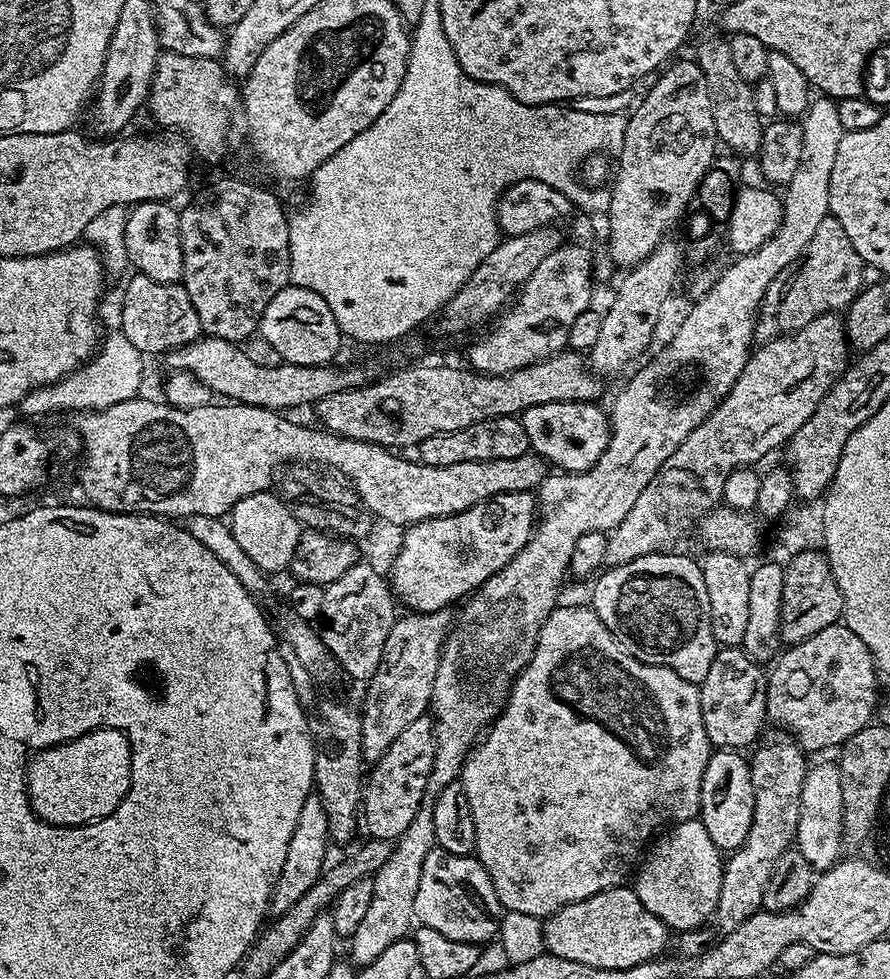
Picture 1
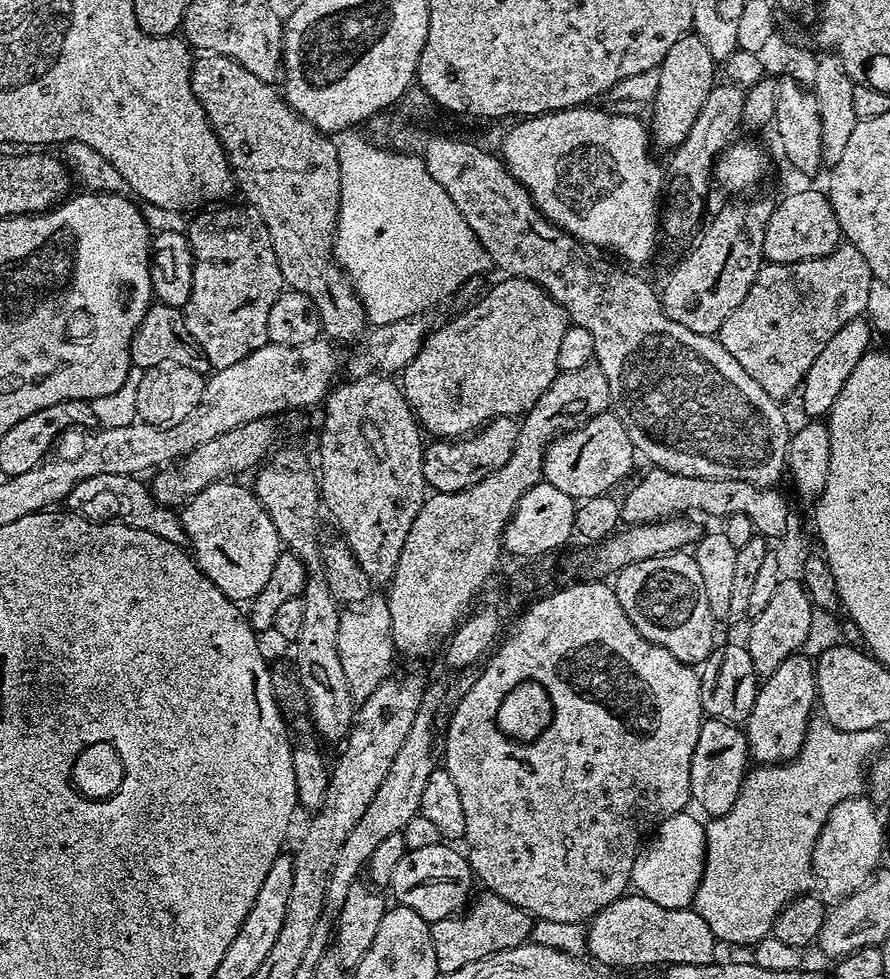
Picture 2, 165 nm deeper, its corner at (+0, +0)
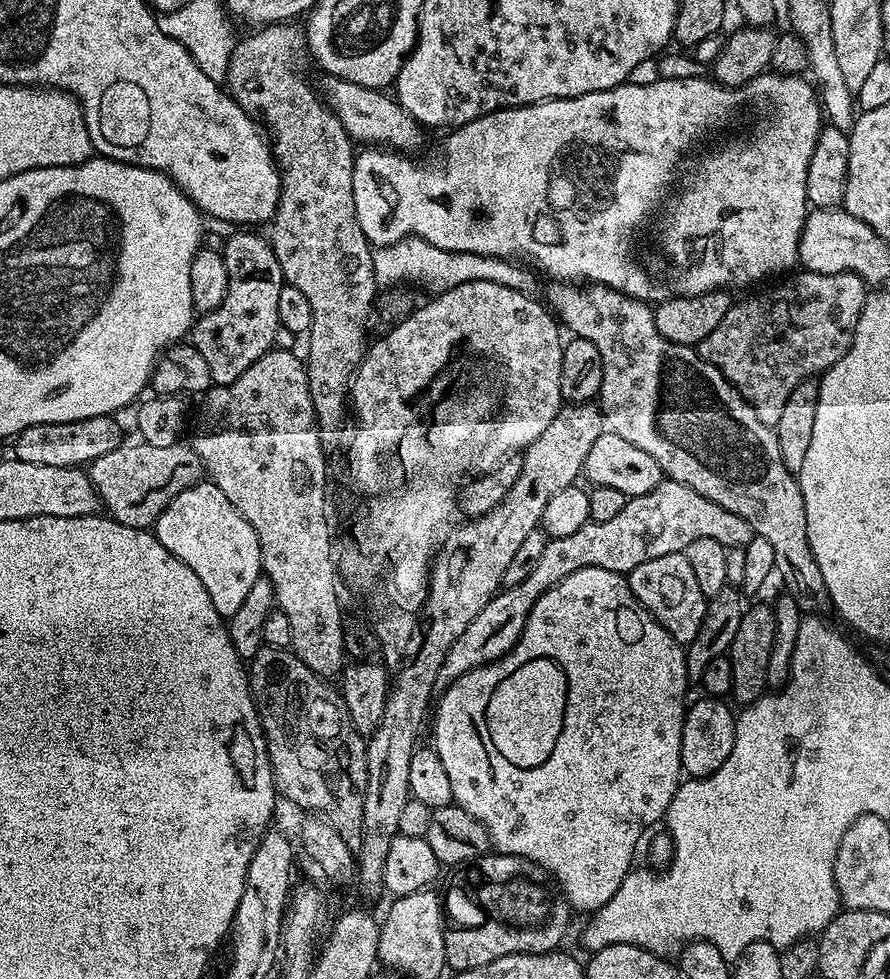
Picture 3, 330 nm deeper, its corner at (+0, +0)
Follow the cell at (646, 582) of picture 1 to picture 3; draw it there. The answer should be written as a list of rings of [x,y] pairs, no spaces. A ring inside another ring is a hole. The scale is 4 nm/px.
[[[683,552],[665,554],[663,558],[654,558],[651,562],[642,562],[626,576],[634,598],[658,623],[674,637],[681,646],[686,646],[698,634],[702,618],[706,614],[708,601],[698,590],[698,581],[694,579],[694,570],[686,562]]]

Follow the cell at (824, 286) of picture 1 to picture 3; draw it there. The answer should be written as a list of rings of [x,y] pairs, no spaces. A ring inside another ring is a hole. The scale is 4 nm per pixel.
[[[800,270],[792,275],[784,278],[789,280],[781,279],[777,288],[768,288],[745,300],[737,299],[732,308],[726,310],[726,318],[722,318],[722,322],[718,322],[718,326],[714,326],[714,330],[710,330],[710,334],[706,334],[704,341],[698,345],[700,357],[722,370],[722,374],[740,391],[742,398],[746,398],[758,418],[773,426],[782,415],[786,398],[794,394],[803,380],[811,380],[827,372],[844,357],[846,350],[850,350],[852,335],[866,299],[865,282],[853,272],[818,274]]]

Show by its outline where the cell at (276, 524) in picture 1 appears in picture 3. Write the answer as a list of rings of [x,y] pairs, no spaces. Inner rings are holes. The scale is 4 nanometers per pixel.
[[[211,482],[190,486],[171,500],[156,520],[154,535],[174,558],[186,562],[198,574],[202,586],[206,586],[206,594],[210,594],[210,602],[214,602],[214,610],[222,617],[230,618],[236,613],[250,586],[262,574],[255,530],[238,514],[230,498]]]

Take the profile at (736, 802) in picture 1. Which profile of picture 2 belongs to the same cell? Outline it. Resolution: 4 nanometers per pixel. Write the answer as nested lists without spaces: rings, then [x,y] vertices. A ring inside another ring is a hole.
[[[705,719],[698,734],[698,746],[694,746],[694,758],[690,762],[690,790],[694,804],[701,808],[699,811],[708,818],[726,814],[730,806],[734,806],[749,768],[747,735],[730,722]]]

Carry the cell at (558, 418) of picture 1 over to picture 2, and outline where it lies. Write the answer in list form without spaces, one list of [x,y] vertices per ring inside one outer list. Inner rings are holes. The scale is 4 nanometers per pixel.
[[[609,410],[587,420],[572,432],[565,432],[549,444],[544,455],[543,479],[550,486],[570,494],[574,501],[589,500],[613,491],[615,484],[620,484],[632,472],[638,461],[636,447],[626,434],[626,426],[616,417],[615,411]]]

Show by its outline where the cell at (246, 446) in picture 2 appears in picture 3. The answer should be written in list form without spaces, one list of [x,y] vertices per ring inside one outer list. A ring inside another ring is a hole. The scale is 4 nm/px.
[[[125,442],[119,448],[93,460],[86,471],[94,490],[100,495],[103,511],[122,526],[151,529],[160,512],[182,490],[201,483],[206,469],[198,454],[187,443],[150,445],[145,442]]]

